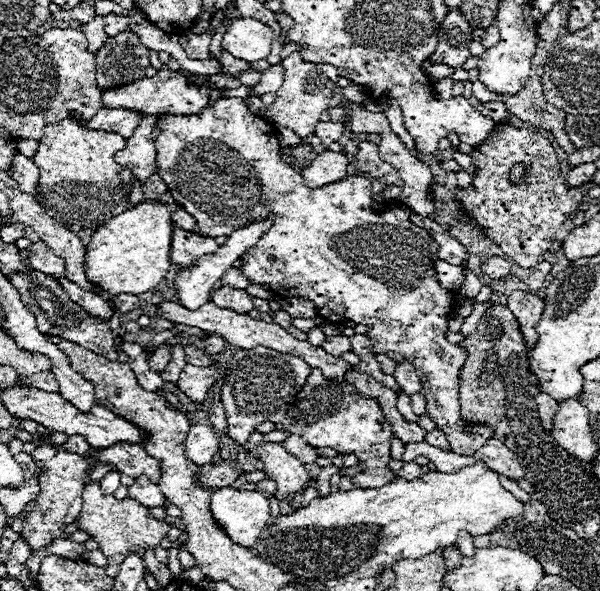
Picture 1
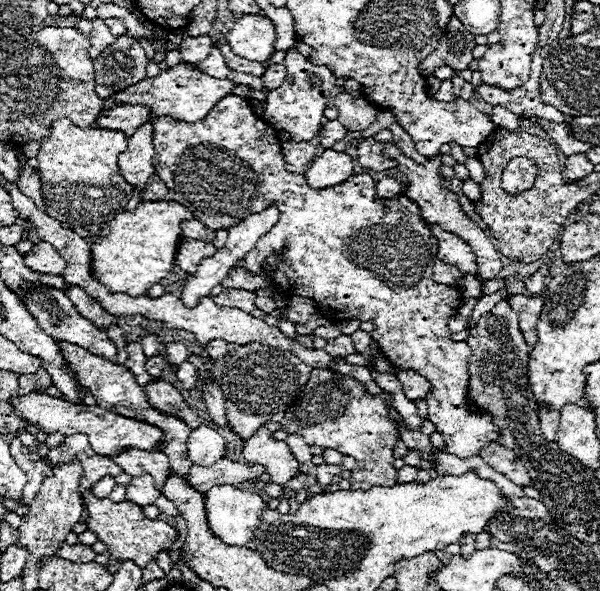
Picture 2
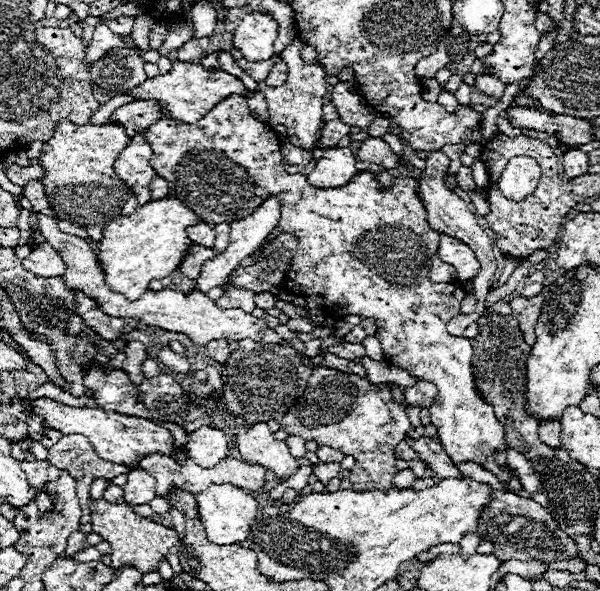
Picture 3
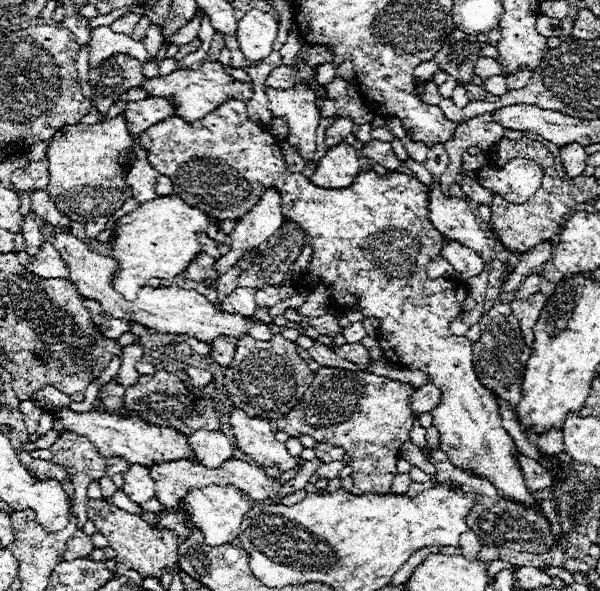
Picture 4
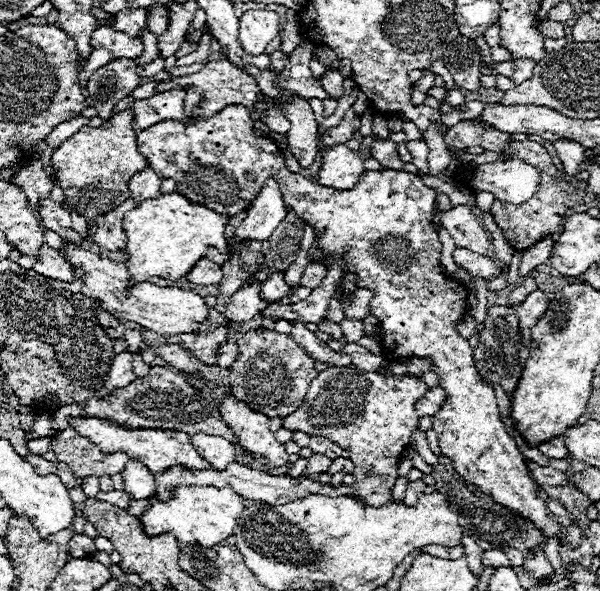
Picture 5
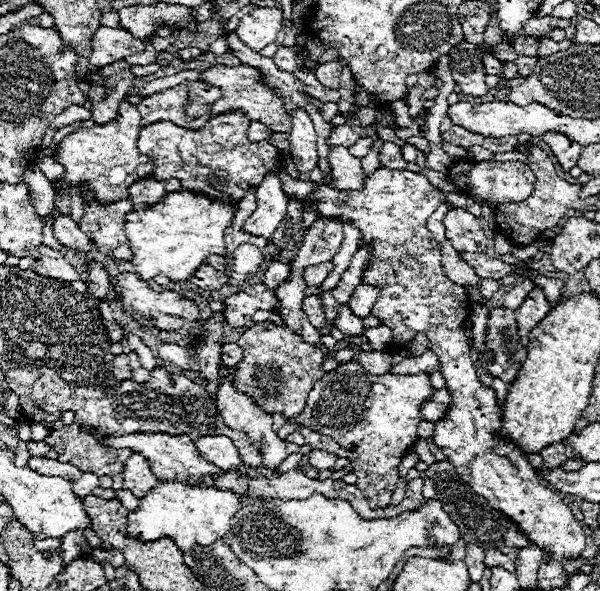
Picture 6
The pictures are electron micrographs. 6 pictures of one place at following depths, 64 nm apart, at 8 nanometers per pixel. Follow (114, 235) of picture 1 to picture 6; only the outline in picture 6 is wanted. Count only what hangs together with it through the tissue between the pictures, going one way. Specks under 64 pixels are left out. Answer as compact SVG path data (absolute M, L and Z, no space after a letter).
M190 190L166 194L154 208L142 206L126 214L126 236L134 252L134 268L138 278L168 276L174 282L186 282L206 262L208 254L224 256L222 232L232 224L236 206L220 198L208 198Z

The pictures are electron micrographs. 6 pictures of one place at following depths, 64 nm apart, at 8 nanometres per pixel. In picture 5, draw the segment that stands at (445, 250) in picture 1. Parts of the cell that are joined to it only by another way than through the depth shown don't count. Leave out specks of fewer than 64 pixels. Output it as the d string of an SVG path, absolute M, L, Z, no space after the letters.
M456 248L454 260L458 266L466 268L472 276L480 276L480 278L496 278L504 270L504 268L496 266L496 262L490 256L480 256L480 254L470 252L466 248Z

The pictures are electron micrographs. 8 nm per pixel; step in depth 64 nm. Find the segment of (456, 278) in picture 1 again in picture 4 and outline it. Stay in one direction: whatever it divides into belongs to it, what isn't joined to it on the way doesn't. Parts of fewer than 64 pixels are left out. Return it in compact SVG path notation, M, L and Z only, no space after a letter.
M438 256L428 264L428 274L430 274L430 278L452 278L456 274L456 270L442 256Z

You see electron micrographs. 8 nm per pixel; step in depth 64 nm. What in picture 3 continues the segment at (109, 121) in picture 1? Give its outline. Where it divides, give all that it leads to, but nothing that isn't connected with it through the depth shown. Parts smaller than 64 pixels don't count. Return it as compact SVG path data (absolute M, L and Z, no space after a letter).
M136 100L124 104L110 116L112 122L122 122L122 126L126 126L126 134L130 134L130 138L144 132L160 118L164 118L164 112L156 100Z

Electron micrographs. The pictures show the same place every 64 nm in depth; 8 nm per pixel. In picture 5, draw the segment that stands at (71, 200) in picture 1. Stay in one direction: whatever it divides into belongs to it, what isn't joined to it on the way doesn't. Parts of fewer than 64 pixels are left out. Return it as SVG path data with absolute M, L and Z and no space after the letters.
M126 108L118 112L114 118L110 118L104 126L80 128L76 134L64 140L60 148L52 154L50 162L52 166L58 168L54 180L60 182L68 198L66 210L72 208L74 204L78 212L84 214L86 220L92 220L94 216L112 210L112 206L128 200L130 178L148 166L148 160L138 152L132 122L134 122L134 110Z

